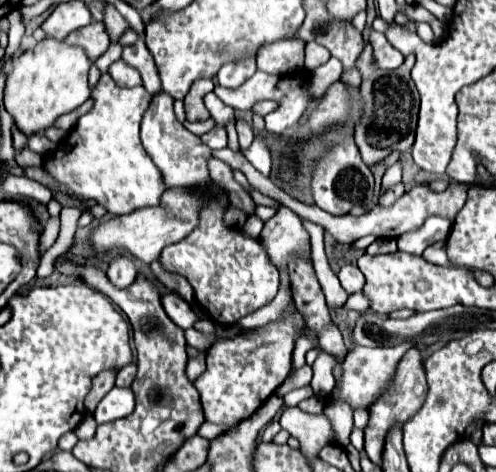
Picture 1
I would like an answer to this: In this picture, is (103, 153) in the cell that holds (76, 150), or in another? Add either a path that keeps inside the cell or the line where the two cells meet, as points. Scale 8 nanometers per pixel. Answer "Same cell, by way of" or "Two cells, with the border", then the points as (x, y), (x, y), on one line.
Same cell, by way of (89, 155)

